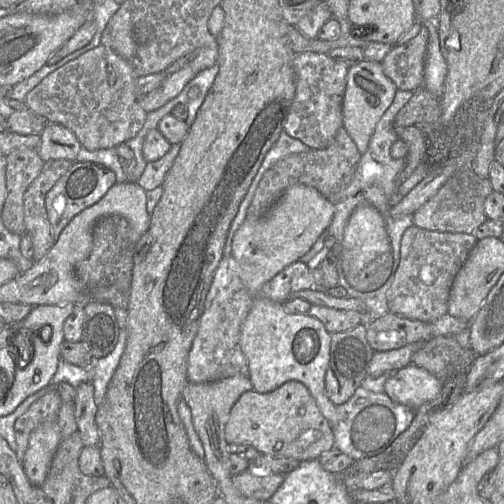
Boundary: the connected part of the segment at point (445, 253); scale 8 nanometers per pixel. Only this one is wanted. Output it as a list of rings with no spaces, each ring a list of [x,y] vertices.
[[[414,225],[407,228],[400,243],[400,262],[387,291],[388,310],[426,323],[447,314],[455,276],[477,241],[473,234],[429,231]]]

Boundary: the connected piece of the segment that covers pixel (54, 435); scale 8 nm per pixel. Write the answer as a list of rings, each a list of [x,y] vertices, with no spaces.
[[[57,419],[40,423],[30,434],[28,447],[21,463],[33,485],[41,487],[45,482],[51,462],[62,440]]]

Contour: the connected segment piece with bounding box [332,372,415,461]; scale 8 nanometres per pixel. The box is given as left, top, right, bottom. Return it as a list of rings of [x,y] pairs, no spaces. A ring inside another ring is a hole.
[[[393,373],[367,376],[347,402],[336,406],[336,424],[332,427],[335,448],[354,461],[382,453],[413,421],[415,410],[392,401],[384,392],[384,384]]]

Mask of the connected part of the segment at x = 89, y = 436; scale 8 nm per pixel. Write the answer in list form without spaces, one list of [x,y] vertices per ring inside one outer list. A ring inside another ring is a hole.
[[[91,381],[83,382],[76,387],[74,410],[77,432],[84,446],[99,445],[99,430],[95,421],[98,406],[94,400],[94,387]]]

